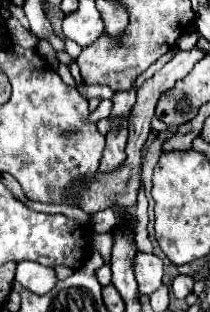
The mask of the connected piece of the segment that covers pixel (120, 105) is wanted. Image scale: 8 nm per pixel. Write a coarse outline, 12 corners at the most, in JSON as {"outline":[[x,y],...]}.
{"outline":[[116,92],[112,116],[128,116],[136,92]]}

